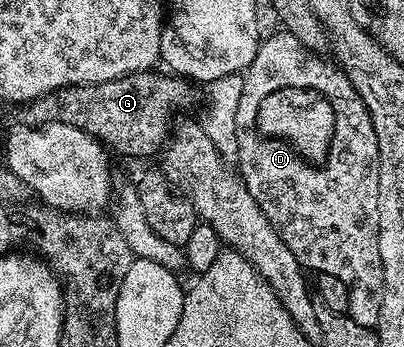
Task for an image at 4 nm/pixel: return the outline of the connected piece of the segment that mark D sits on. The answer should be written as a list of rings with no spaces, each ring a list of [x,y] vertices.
[[[278,29],[275,35],[270,35],[261,40],[258,52],[250,66],[242,75],[242,92],[240,93],[240,105],[236,105],[236,145],[238,153],[236,156],[236,170],[242,176],[248,193],[260,205],[264,217],[276,229],[276,233],[292,249],[292,253],[298,262],[302,264],[307,272],[323,275],[332,273],[332,277],[340,277],[344,285],[348,285],[350,294],[350,310],[348,312],[356,325],[377,328],[380,321],[380,308],[384,302],[384,269],[380,261],[380,161],[378,160],[378,146],[376,145],[376,129],[372,129],[372,117],[364,105],[364,101],[356,93],[348,76],[342,72],[341,67],[335,65],[329,58],[323,57],[317,51],[310,51],[285,29]]]

